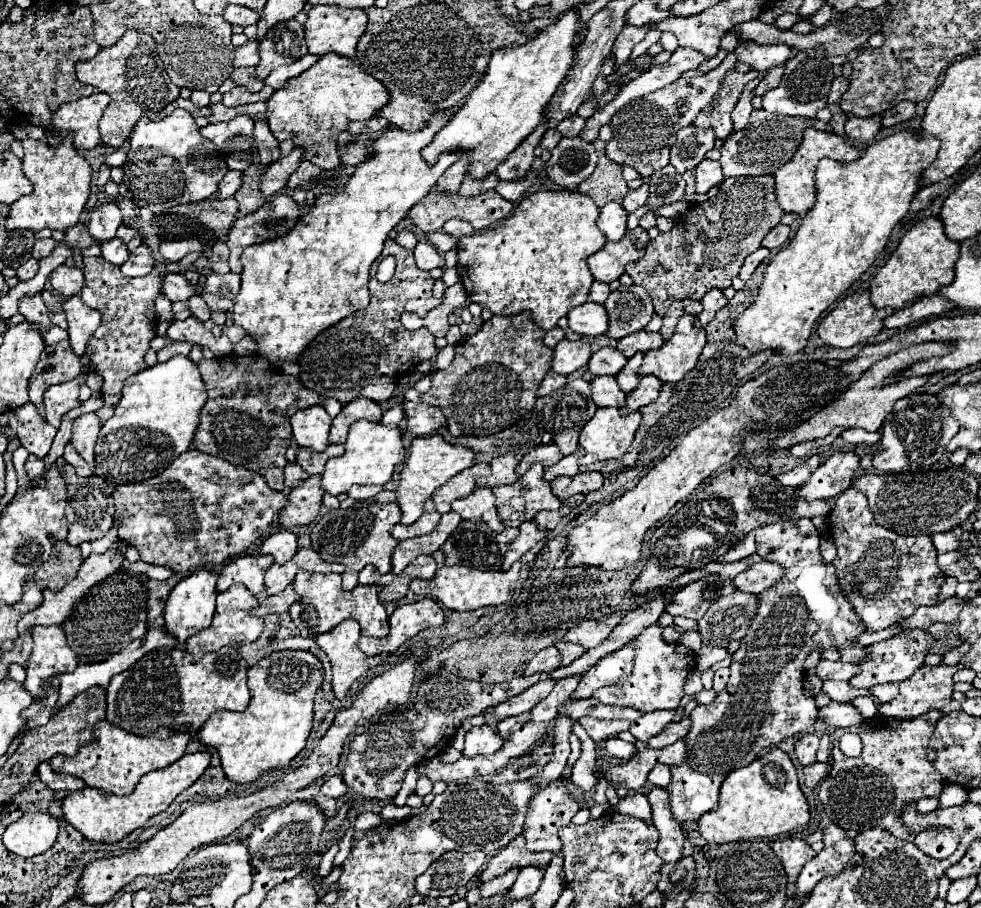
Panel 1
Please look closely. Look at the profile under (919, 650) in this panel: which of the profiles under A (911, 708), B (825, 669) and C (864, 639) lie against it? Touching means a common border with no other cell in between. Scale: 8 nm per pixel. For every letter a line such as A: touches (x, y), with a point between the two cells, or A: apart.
A: touches (912, 674)
B: touches (855, 673)
C: touches (883, 639)

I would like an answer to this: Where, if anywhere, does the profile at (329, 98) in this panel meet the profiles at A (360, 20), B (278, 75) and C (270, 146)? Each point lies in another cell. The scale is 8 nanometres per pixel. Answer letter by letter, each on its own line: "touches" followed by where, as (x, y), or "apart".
A: touches (338, 55)
B: touches (297, 75)
C: touches (271, 131)

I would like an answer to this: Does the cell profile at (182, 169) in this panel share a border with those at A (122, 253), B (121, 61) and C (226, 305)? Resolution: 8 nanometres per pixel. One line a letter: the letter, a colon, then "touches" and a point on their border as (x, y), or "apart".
A: apart
B: touches (134, 126)
C: apart

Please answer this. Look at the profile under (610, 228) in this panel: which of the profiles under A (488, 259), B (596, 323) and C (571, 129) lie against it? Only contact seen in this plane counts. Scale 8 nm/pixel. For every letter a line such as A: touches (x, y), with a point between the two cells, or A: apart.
A: touches (598, 226)
B: apart
C: apart

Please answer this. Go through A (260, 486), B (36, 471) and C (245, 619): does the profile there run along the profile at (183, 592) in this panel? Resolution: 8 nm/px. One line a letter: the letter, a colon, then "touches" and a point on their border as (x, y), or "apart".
A: touches (200, 566)
B: apart
C: touches (210, 622)

